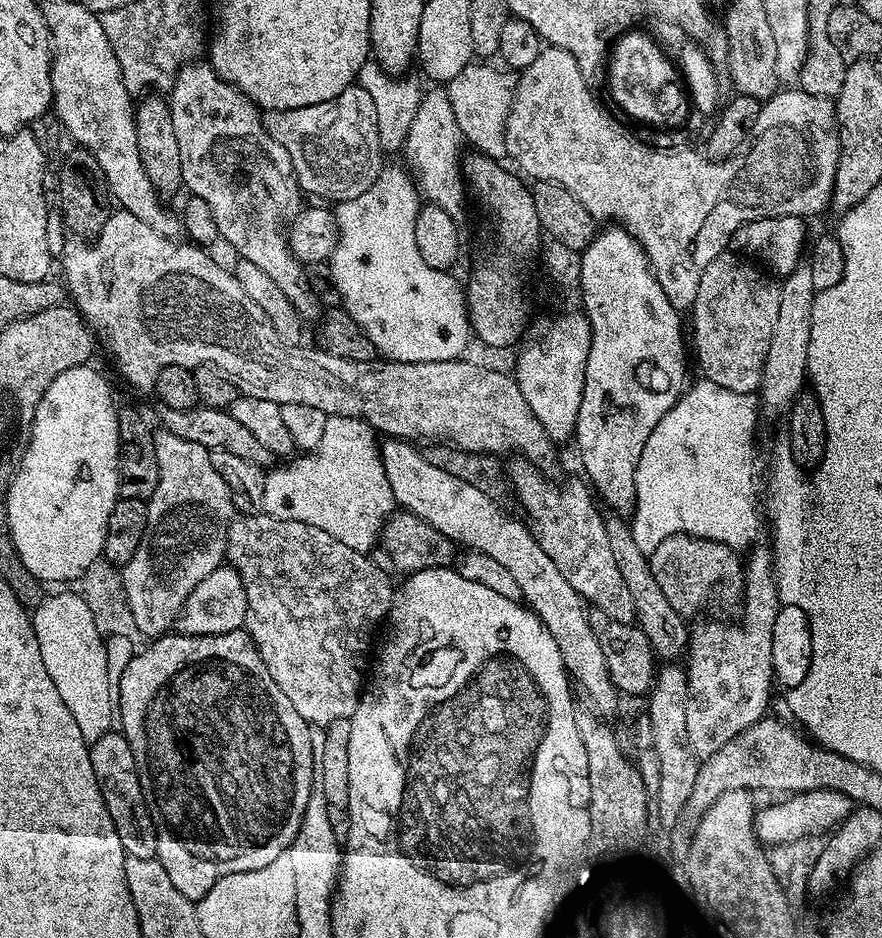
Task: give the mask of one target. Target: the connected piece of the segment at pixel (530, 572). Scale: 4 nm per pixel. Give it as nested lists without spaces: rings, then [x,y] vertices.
[[[388,438],[385,441],[382,444],[382,459],[397,505],[423,516],[429,524],[435,524],[445,537],[465,540],[472,544],[468,546],[475,551],[484,552],[497,562],[502,562],[519,582],[521,593],[526,598],[528,596],[527,605],[554,634],[564,654],[564,667],[571,677],[584,687],[598,711],[614,711],[618,689],[608,672],[605,645],[602,640],[600,644],[588,621],[588,612],[584,609],[586,600],[577,594],[570,582],[566,582],[562,570],[554,566],[554,558],[542,550],[533,529],[523,519],[515,520],[506,509],[500,508],[501,501],[491,492],[452,476],[439,463],[428,464],[427,458],[418,449],[411,448],[407,439]]]

